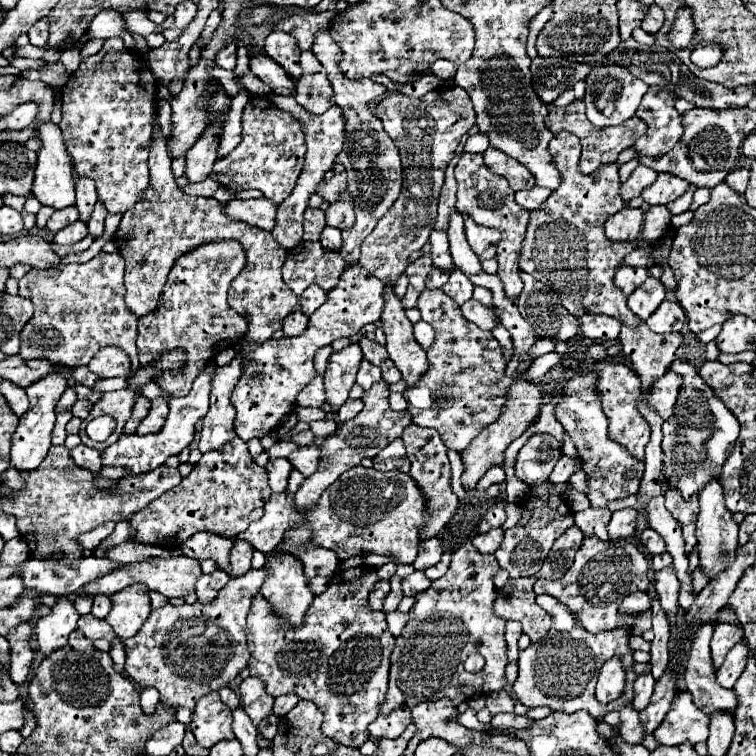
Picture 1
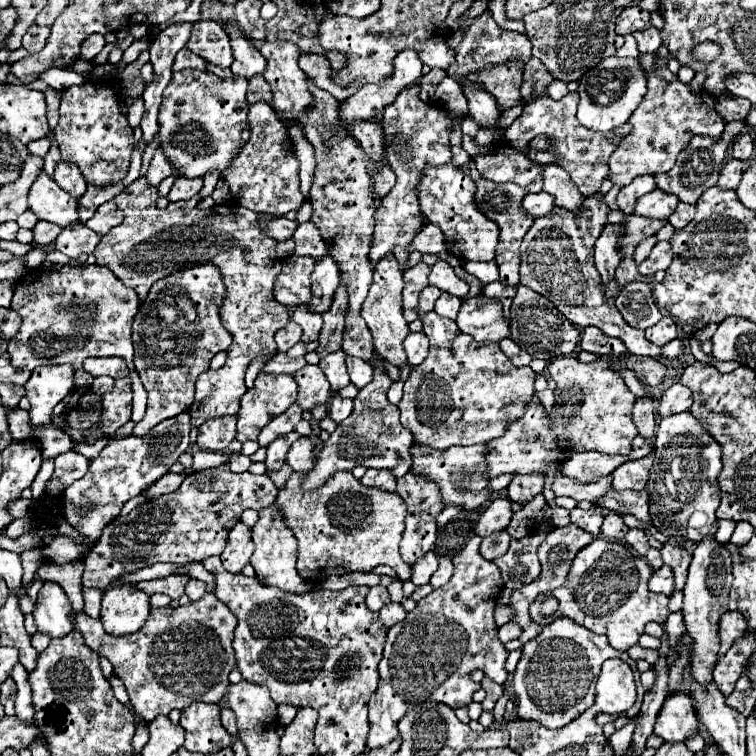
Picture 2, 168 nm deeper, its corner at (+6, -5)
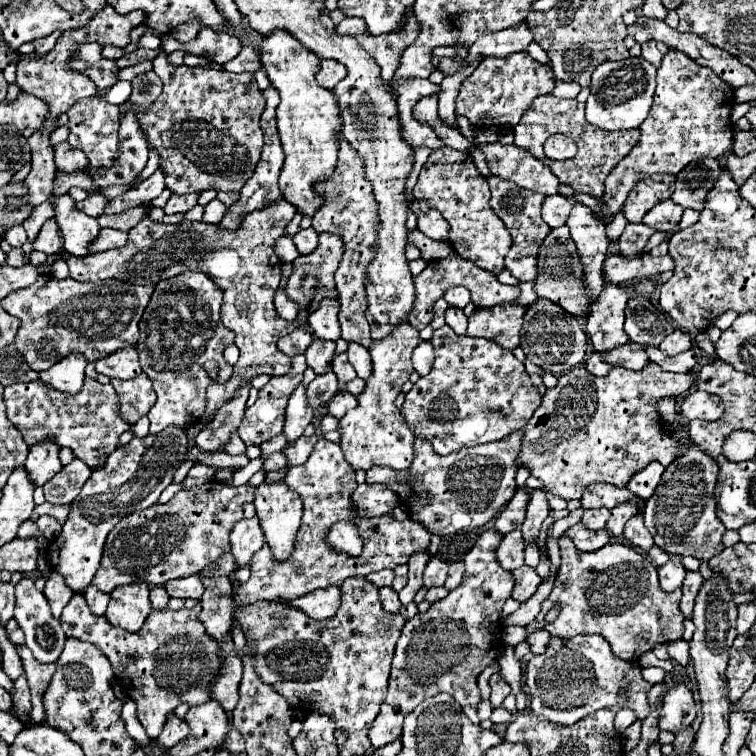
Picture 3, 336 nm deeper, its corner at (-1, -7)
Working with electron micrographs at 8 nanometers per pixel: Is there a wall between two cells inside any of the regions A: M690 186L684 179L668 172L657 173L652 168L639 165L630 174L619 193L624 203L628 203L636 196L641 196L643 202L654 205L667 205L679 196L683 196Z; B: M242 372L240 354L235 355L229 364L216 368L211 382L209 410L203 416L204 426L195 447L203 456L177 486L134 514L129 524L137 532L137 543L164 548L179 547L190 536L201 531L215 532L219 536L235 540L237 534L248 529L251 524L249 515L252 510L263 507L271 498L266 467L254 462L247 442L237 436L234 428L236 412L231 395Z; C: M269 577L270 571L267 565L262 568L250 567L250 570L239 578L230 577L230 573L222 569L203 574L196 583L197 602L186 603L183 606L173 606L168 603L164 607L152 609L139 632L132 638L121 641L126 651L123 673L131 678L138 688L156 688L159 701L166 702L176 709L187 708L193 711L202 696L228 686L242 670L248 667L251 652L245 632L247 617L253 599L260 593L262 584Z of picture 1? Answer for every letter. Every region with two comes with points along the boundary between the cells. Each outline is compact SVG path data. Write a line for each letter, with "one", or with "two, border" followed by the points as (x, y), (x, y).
A: two, border (658, 173), (655, 179), (640, 193), (641, 195)
B: two, border (236, 436), (217, 449), (205, 451), (202, 454)
C: two, border (231, 577), (210, 603), (202, 604), (199, 601), (197, 602)

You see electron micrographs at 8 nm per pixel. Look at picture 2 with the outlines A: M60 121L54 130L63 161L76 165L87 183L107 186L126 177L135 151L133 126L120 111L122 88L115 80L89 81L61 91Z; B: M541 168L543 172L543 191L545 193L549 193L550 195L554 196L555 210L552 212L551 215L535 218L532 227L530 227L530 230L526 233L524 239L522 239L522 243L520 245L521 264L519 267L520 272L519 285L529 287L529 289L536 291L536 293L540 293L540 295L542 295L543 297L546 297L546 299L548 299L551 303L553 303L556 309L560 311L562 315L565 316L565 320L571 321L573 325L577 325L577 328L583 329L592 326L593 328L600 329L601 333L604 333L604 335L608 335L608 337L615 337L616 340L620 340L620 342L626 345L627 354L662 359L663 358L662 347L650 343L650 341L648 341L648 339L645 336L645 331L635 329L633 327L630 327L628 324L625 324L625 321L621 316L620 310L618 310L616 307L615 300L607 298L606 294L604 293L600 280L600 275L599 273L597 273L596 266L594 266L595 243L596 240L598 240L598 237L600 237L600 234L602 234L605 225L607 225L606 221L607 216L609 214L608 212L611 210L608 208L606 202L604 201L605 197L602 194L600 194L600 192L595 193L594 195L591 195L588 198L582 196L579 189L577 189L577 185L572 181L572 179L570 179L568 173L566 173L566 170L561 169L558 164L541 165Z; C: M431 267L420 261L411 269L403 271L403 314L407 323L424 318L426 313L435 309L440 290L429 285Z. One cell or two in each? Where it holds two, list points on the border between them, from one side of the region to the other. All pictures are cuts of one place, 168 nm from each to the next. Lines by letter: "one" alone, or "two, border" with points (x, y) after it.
A: one
B: two, border (585, 198), (582, 201), (582, 210), (577, 215), (557, 205), (555, 206)
C: two, border (428, 285), (421, 291), (418, 298), (419, 317)

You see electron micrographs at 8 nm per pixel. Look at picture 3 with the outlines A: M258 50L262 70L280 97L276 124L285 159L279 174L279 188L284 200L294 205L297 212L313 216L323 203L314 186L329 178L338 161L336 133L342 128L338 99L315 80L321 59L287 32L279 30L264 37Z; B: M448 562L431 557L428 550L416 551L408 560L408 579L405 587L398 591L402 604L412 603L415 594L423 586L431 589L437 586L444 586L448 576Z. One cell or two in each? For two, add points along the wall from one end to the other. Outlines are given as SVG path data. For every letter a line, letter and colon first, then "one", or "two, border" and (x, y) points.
A: one
B: two, border (431, 557), (422, 572), (424, 585)

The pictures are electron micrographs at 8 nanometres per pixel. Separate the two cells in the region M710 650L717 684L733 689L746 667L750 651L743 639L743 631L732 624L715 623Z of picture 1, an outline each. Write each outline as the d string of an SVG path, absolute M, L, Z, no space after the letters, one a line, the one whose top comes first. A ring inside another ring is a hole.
M715 623L710 641L712 667L717 671L723 664L726 654L738 642L742 642L743 631L732 624Z
M744 640L728 651L722 666L715 671L717 684L727 689L733 689L746 667L749 651Z

